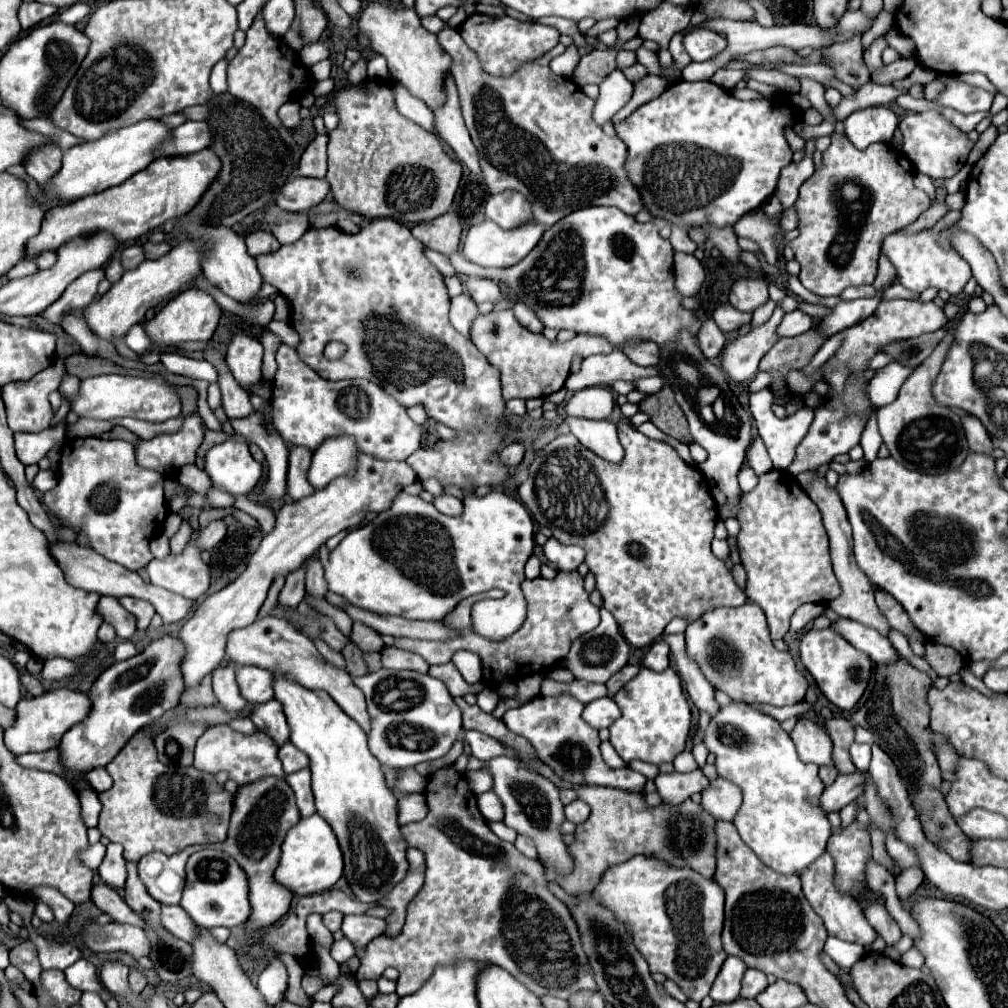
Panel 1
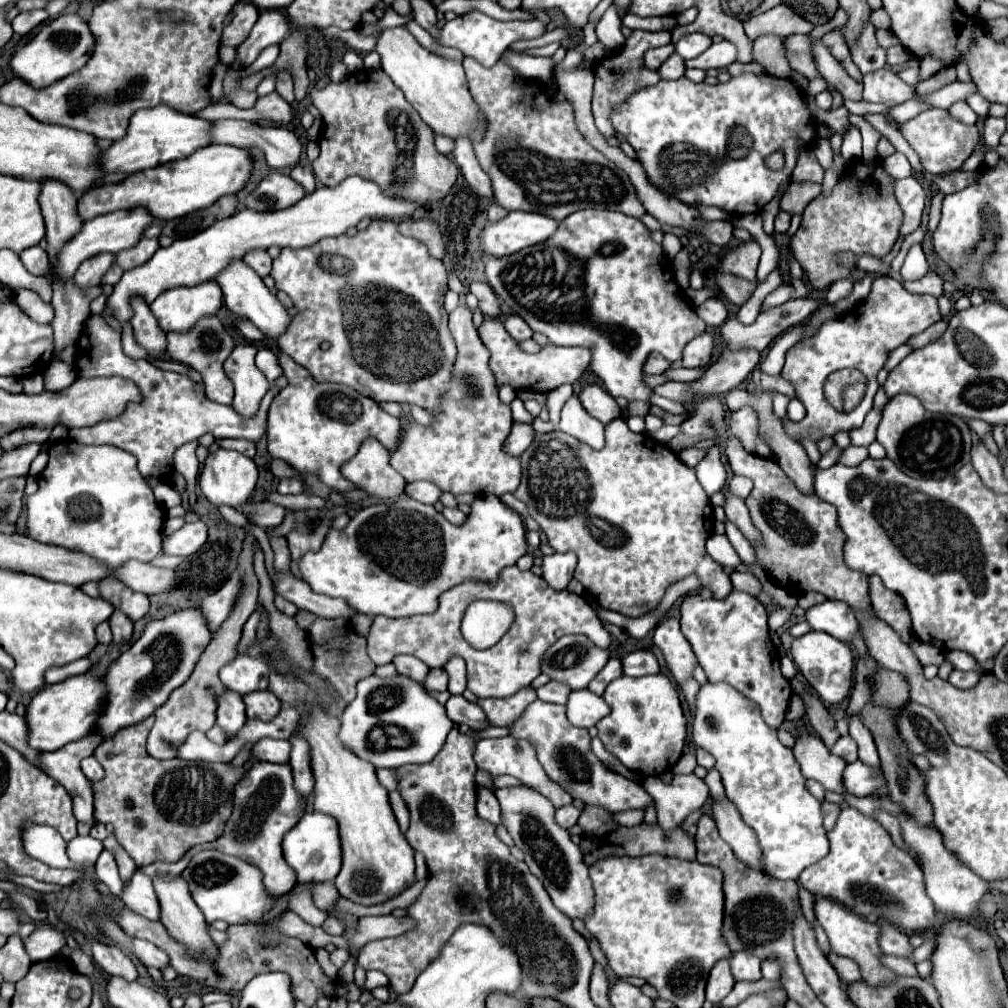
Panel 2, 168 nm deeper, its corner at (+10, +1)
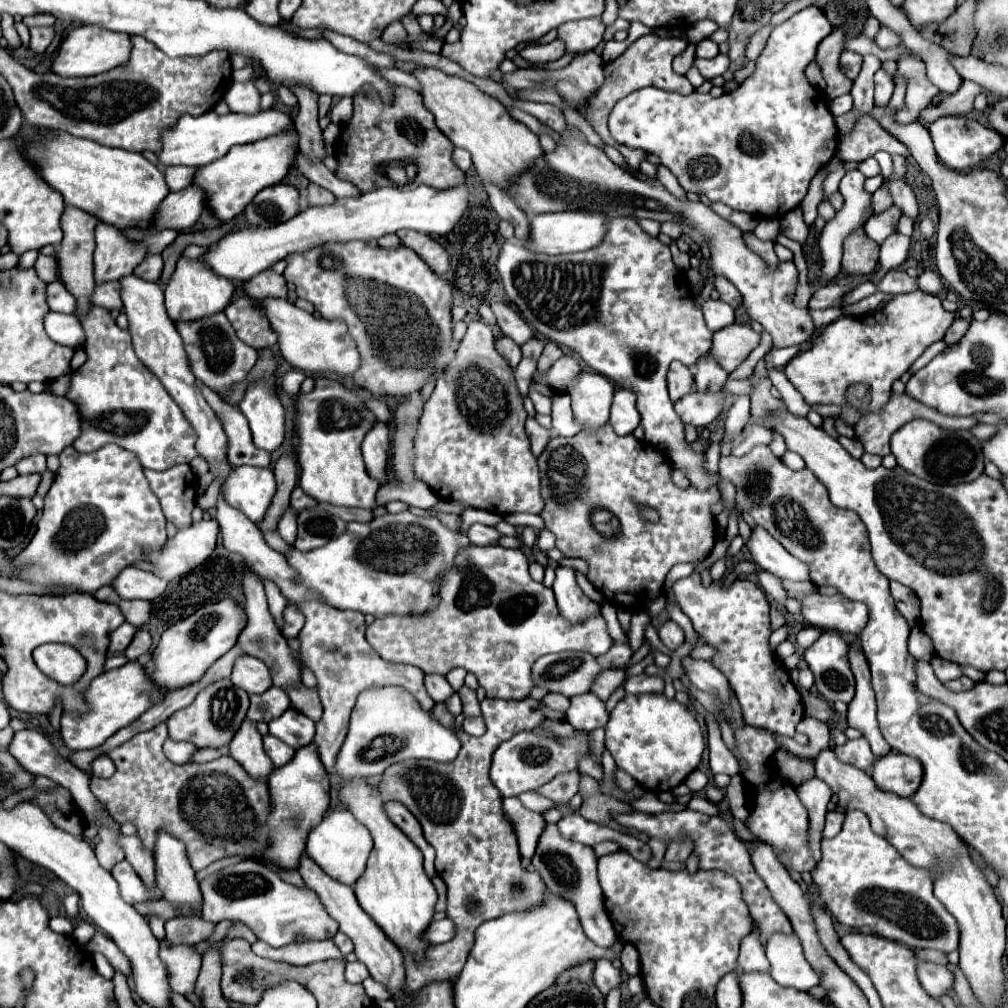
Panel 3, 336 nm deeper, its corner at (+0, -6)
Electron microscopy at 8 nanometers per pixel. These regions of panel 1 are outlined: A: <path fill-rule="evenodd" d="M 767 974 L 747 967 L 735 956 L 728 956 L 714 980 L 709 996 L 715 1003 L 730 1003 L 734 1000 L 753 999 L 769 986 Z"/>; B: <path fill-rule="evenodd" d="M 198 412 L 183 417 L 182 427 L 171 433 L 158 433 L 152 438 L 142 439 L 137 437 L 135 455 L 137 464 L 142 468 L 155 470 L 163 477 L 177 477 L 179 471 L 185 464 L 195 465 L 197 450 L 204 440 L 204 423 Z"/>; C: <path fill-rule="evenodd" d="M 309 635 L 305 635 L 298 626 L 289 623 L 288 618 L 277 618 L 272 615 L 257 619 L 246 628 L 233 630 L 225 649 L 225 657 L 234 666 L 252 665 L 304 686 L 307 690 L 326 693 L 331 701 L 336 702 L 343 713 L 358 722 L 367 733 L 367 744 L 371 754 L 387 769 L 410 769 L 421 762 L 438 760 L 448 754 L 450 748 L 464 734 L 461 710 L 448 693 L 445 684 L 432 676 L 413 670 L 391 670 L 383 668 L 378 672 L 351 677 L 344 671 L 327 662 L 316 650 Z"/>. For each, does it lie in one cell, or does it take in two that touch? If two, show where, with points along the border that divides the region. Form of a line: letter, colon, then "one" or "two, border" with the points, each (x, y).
A: two, border (747, 967), (741, 978), (739, 997)
B: one
C: two, border (352, 677), (353, 683), (364, 697), (366, 712), (369, 715), (368, 732)

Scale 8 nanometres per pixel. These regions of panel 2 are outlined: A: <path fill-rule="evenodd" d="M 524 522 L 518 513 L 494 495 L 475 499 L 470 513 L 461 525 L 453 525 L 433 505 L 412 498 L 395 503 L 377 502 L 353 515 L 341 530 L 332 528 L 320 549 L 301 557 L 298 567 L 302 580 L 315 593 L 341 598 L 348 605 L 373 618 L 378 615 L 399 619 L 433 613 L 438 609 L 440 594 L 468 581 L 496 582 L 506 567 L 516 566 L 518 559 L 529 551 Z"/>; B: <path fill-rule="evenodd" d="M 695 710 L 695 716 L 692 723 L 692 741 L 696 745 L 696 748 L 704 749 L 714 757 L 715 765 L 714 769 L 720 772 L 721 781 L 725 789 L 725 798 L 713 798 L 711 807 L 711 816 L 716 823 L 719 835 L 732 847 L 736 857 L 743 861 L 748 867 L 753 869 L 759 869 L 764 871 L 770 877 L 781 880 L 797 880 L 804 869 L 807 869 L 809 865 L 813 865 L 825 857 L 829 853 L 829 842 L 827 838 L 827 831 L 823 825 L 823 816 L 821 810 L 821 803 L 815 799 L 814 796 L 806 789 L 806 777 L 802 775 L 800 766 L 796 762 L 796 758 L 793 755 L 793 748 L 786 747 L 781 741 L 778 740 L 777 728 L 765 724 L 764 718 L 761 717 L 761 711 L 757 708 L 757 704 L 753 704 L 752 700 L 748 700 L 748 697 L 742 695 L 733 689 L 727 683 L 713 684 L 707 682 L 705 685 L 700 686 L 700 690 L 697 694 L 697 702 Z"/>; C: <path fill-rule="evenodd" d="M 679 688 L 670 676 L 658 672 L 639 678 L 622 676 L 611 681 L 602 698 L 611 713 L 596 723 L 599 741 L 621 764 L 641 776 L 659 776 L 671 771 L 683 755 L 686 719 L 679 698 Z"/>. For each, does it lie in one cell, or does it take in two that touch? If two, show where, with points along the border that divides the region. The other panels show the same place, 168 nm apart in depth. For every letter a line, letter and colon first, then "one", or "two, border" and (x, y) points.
A: one
B: two, border (725, 798), (737, 808), (741, 819), (753, 831), (760, 848), (760, 863), (764, 870)
C: one

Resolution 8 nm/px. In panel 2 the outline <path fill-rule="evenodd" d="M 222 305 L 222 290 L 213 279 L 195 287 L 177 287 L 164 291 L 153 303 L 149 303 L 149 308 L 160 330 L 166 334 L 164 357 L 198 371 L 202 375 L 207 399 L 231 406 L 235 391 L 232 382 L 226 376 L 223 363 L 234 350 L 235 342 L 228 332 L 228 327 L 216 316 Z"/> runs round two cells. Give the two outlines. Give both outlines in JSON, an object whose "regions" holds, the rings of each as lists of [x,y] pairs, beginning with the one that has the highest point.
{"regions":[[[[213,279],[195,287],[164,291],[149,303],[149,308],[160,330],[167,334],[187,333],[196,322],[216,316],[222,305],[222,290]]],[[[217,316],[206,317],[204,320],[196,322],[196,325],[192,326],[192,329],[187,333],[167,333],[164,357],[183,363],[186,367],[191,367],[198,371],[202,375],[201,378],[203,379],[207,399],[215,403],[231,406],[235,391],[232,382],[226,376],[223,363],[234,350],[235,342],[232,338],[228,332],[228,327],[223,325],[221,319]]]]}

